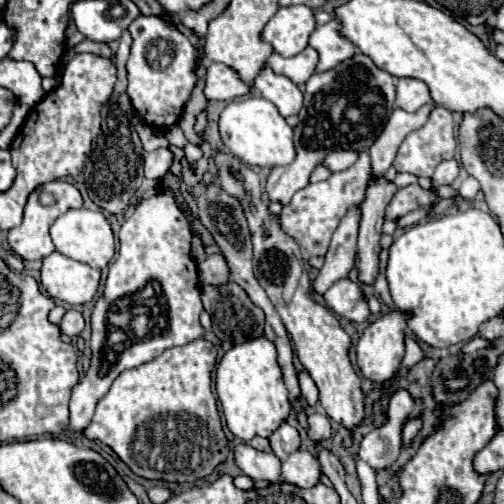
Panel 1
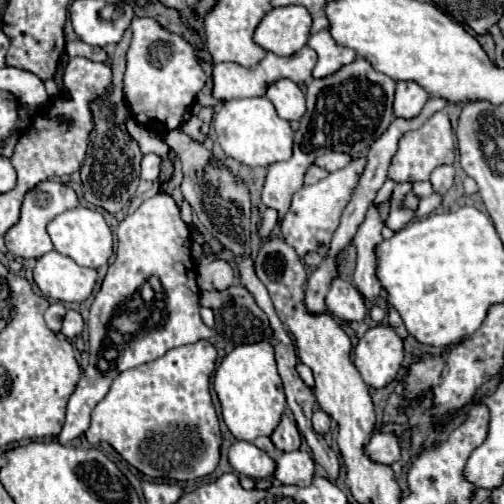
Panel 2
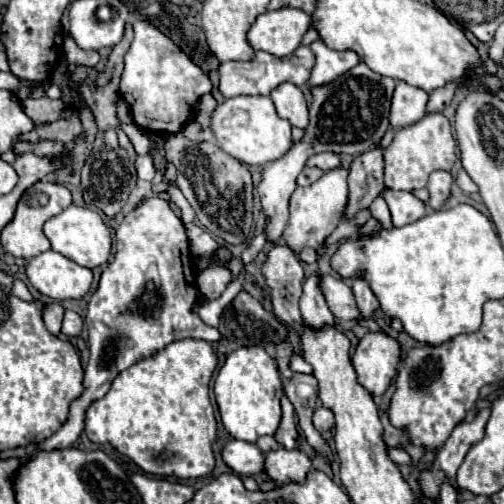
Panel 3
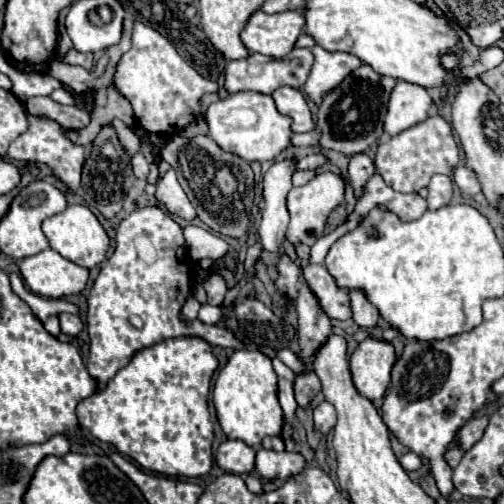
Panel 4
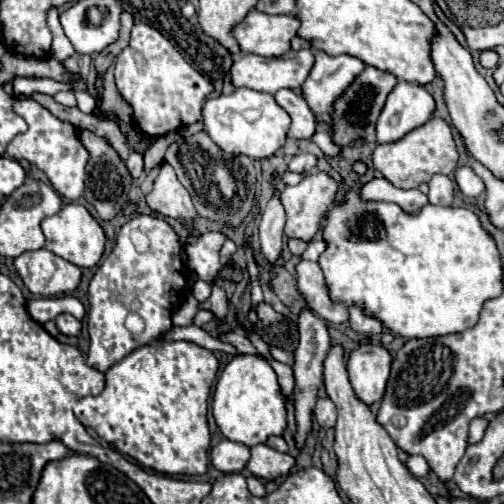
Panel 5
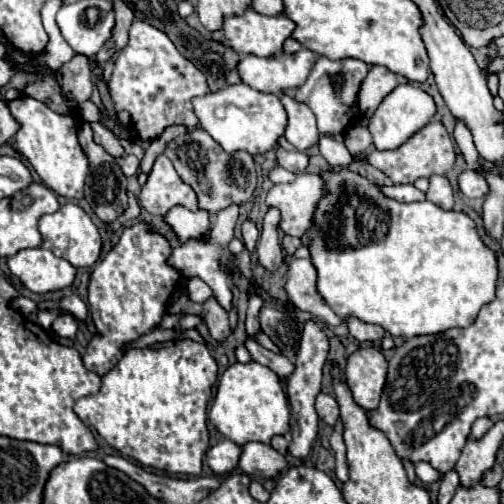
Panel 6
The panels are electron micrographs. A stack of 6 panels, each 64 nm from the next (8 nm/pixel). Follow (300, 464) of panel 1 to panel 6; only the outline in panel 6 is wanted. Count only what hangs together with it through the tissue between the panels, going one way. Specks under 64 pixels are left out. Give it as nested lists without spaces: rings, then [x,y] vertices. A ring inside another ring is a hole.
[[[250,442],[242,446],[240,470],[254,478],[276,478],[286,472],[288,460],[280,452],[276,452],[270,444]]]

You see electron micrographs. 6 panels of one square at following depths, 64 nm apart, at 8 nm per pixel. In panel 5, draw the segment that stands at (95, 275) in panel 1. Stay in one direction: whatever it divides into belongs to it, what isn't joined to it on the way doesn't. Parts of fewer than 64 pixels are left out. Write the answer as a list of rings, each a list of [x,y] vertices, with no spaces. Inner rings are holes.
[[[48,248],[24,252],[14,260],[24,286],[36,296],[62,296],[80,286],[82,268],[56,256]]]

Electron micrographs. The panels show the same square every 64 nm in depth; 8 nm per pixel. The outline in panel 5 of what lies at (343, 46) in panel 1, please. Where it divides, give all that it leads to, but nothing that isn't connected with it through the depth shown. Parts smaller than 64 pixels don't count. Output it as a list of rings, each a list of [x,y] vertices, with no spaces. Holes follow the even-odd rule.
[[[314,50],[314,56],[316,62],[302,84],[302,96],[322,122],[330,122],[332,102],[362,72],[364,62],[348,54],[330,56],[322,50]]]

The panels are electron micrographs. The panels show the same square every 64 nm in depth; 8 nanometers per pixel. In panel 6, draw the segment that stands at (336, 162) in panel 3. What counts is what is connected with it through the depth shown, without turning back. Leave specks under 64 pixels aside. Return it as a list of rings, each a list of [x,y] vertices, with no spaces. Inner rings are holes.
[[[278,148],[278,162],[280,162],[282,168],[286,168],[294,174],[300,174],[308,168],[310,156],[306,152],[286,152],[286,150]]]

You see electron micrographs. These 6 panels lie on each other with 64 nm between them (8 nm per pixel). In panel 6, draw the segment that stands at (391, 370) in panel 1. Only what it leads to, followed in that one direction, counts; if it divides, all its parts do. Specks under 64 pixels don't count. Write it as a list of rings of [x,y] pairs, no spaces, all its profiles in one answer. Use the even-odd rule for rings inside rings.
[[[360,348],[350,354],[344,376],[352,390],[354,402],[364,410],[374,410],[380,402],[384,382],[386,382],[388,362],[380,348]]]

